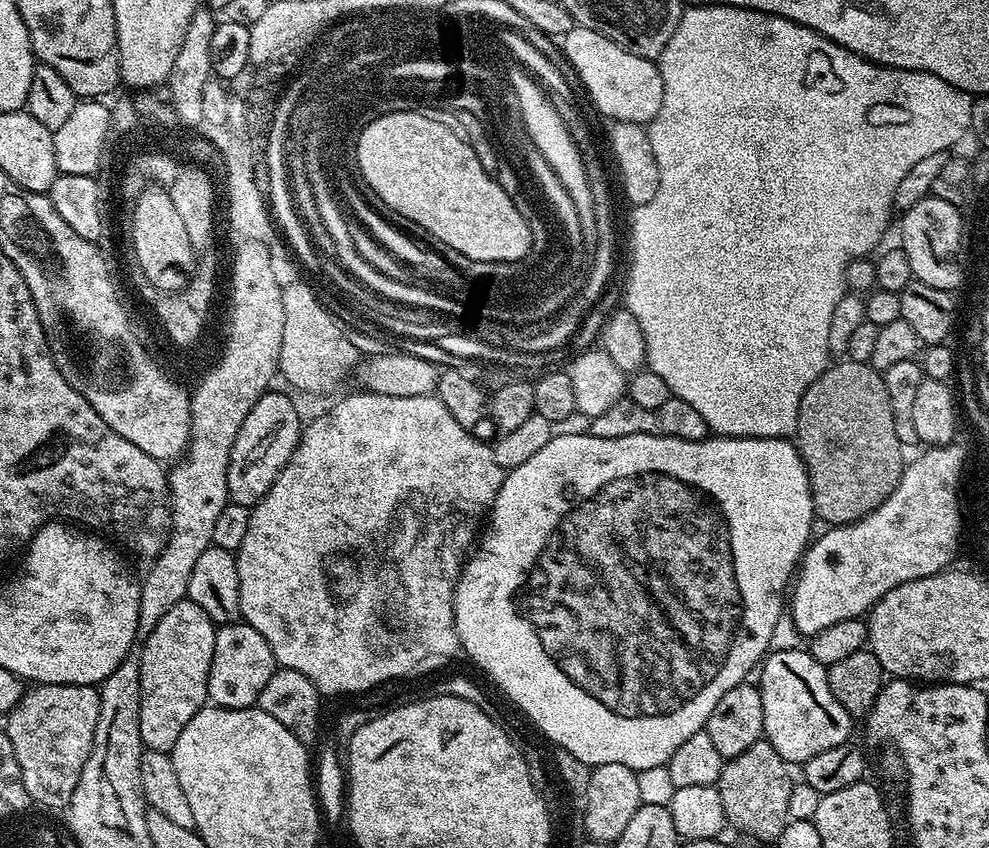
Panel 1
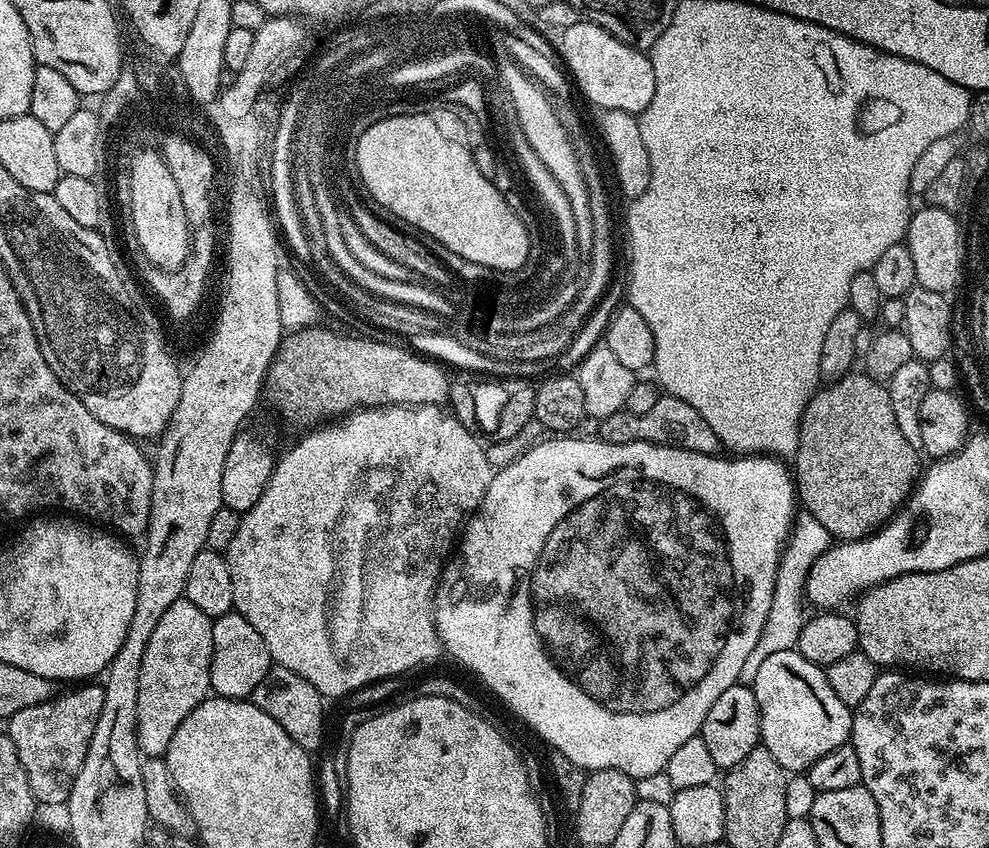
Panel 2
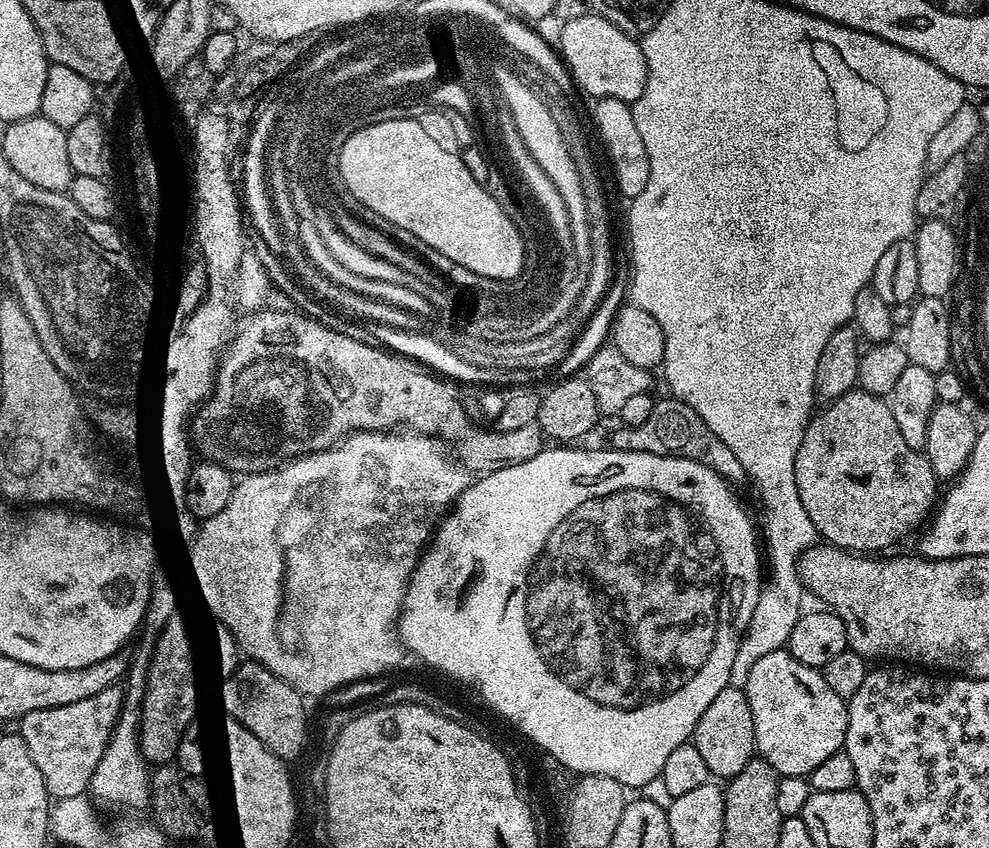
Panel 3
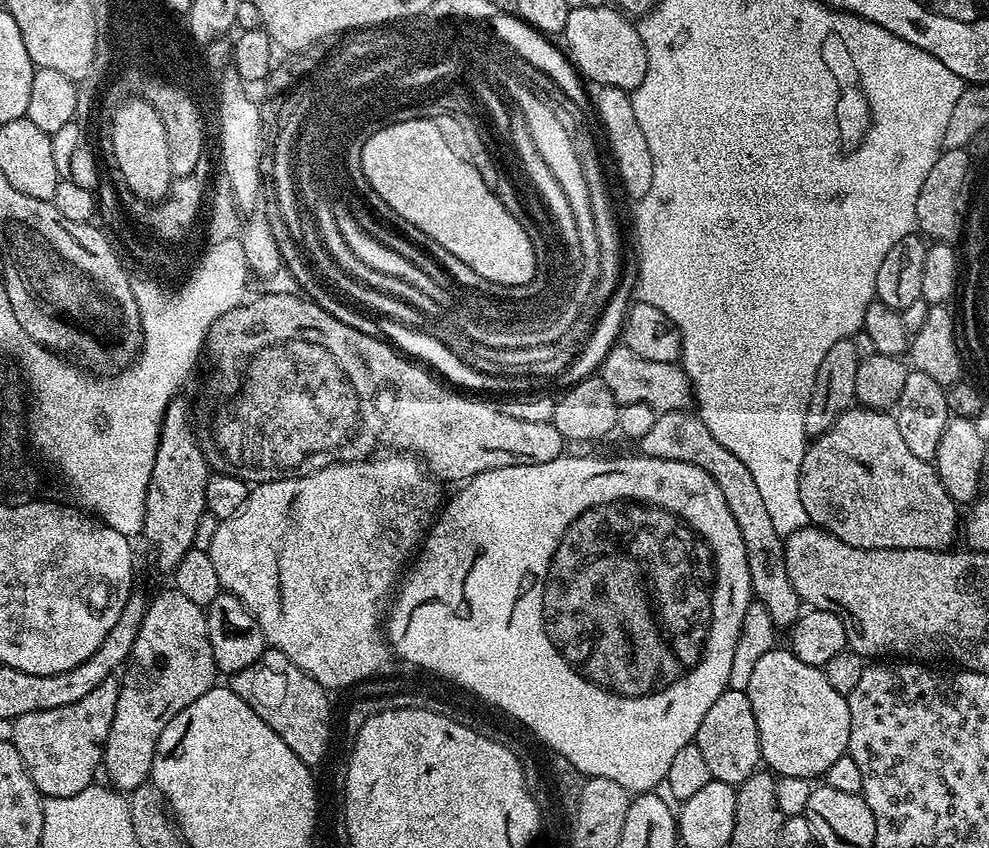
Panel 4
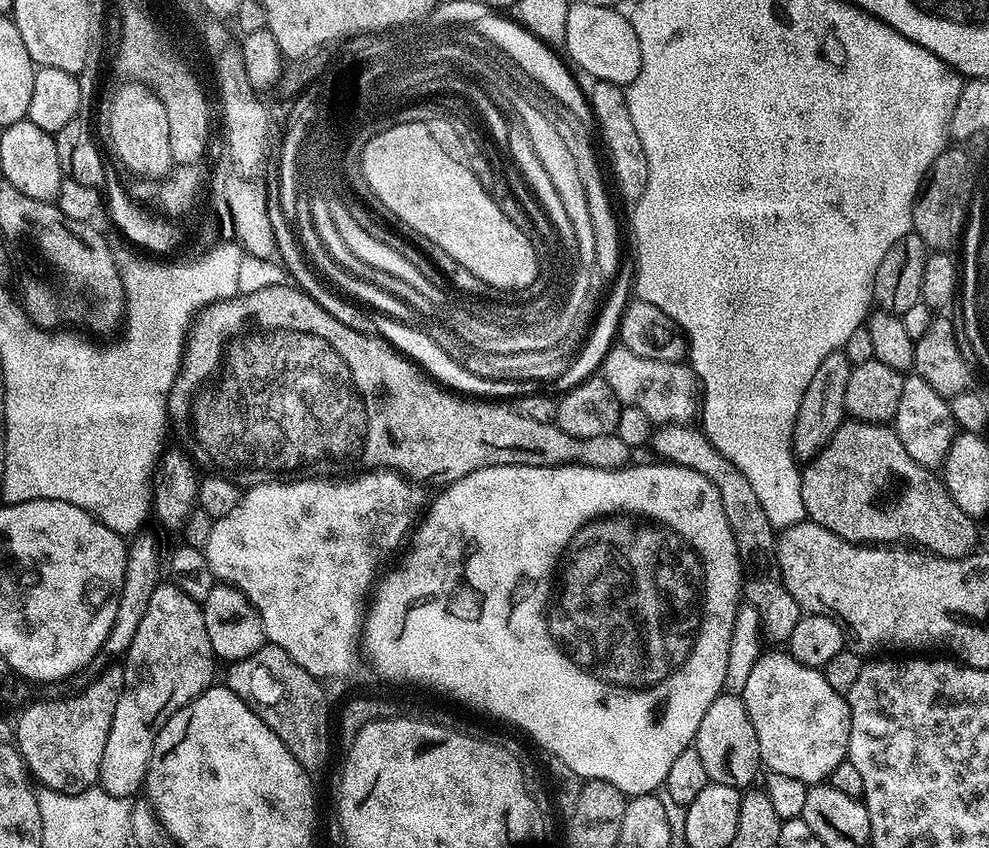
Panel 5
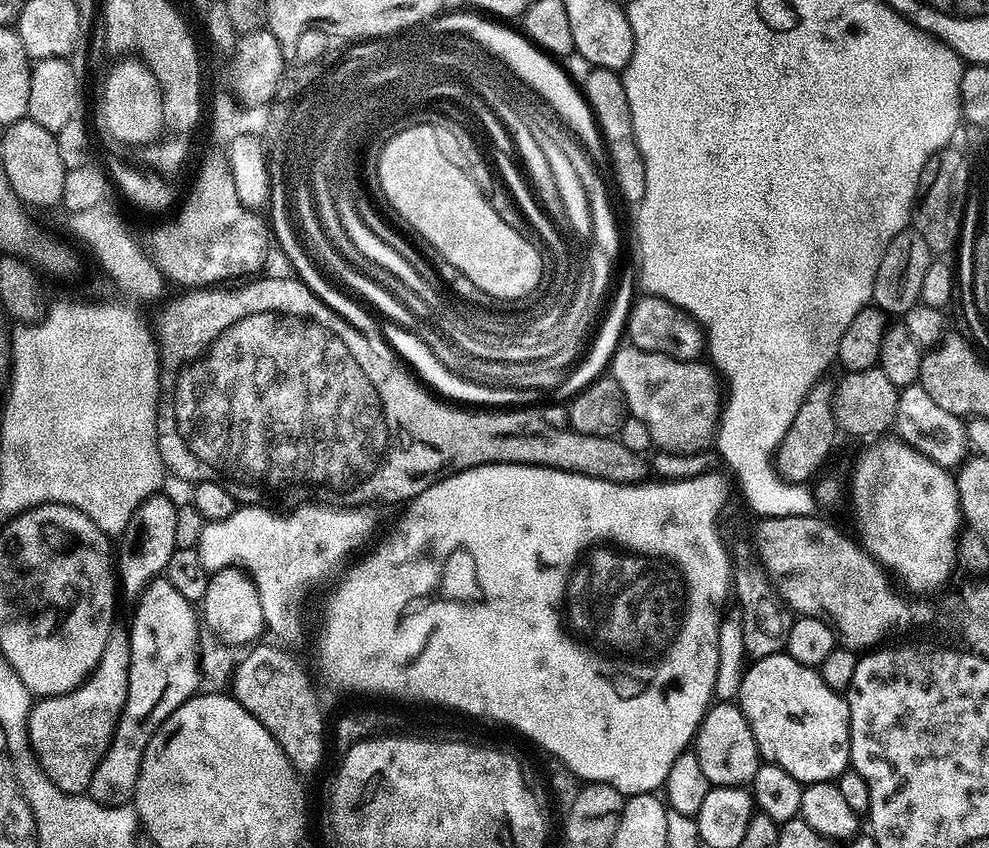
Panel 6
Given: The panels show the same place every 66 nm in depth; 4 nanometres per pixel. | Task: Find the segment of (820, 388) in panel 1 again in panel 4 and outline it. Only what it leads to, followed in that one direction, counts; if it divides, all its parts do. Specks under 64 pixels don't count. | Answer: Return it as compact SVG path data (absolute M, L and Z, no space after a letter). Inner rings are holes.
M859 406L847 408L836 419L834 426L830 426L830 430L826 430L822 435L815 437L804 449L800 477L798 478L798 494L802 498L802 506L806 510L809 521L815 527L824 529L825 532L829 532L834 538L838 538L850 546L858 546L859 548L925 548L926 550L943 552L955 545L952 543L955 542L956 536L958 540L958 525L961 523L962 516L956 513L958 505L946 490L944 483L940 481L940 475L936 473L935 463L917 458L910 451L902 438L902 433L898 430L898 422L895 415L889 414L884 410Z

